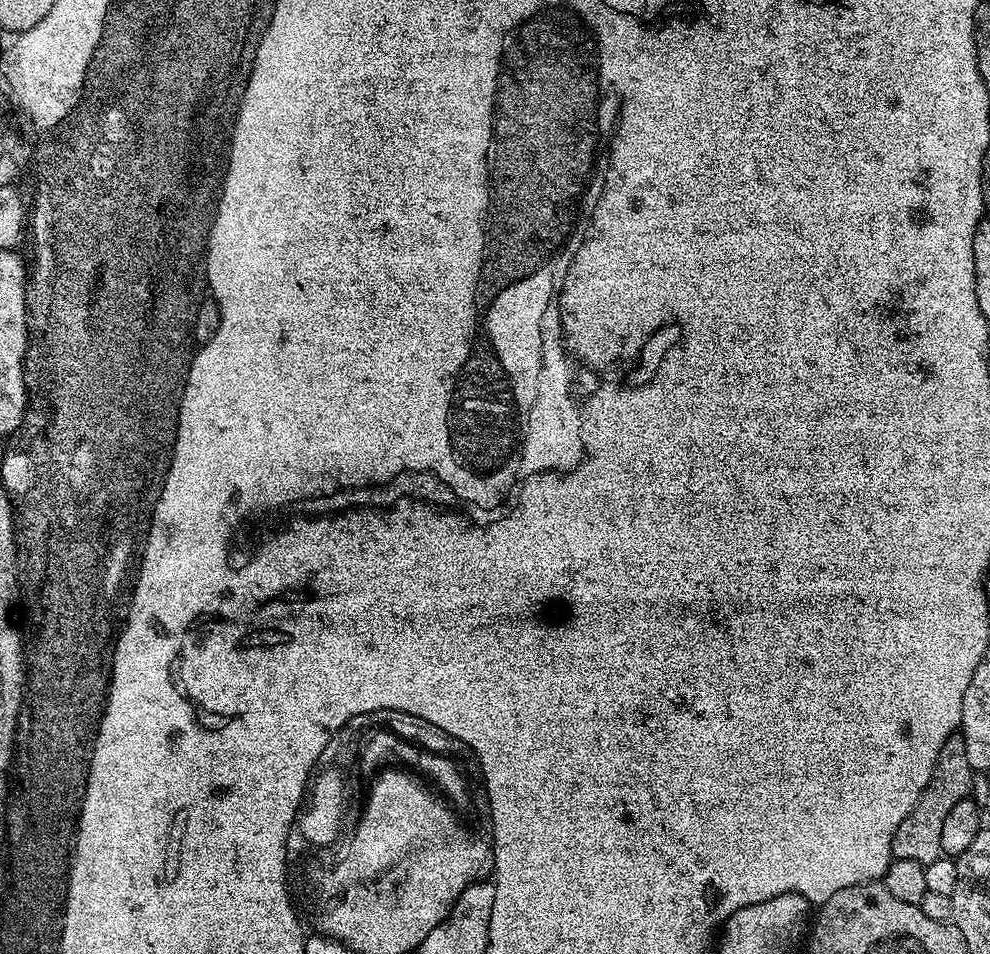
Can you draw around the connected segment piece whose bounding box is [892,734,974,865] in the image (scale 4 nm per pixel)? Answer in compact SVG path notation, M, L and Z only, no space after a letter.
M953 734L942 746L932 771L930 782L922 790L914 810L902 818L902 826L892 835L892 854L897 860L910 858L910 862L929 864L941 859L942 822L946 822L946 814L954 810L959 800L965 799L972 788L974 769L970 766L970 758L966 758L966 742L963 735Z

